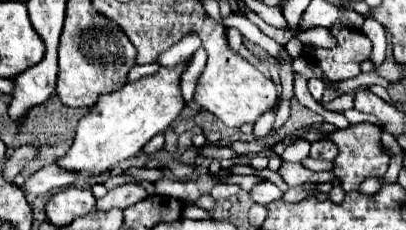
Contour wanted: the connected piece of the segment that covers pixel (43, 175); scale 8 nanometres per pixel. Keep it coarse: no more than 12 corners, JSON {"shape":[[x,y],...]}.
{"shape":[[46,165],[24,181],[28,201],[74,185],[78,173]]}

